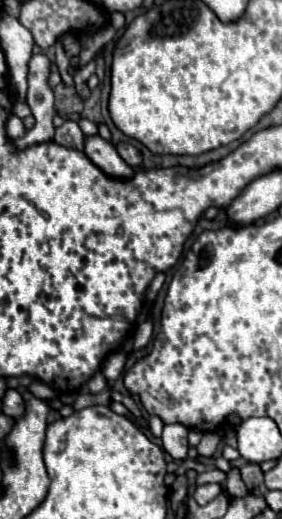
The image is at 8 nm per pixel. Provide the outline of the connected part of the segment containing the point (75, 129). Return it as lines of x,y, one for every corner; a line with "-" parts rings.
64,120
64,124
56,128
56,136
52,142
74,150
84,150
84,134
74,120

